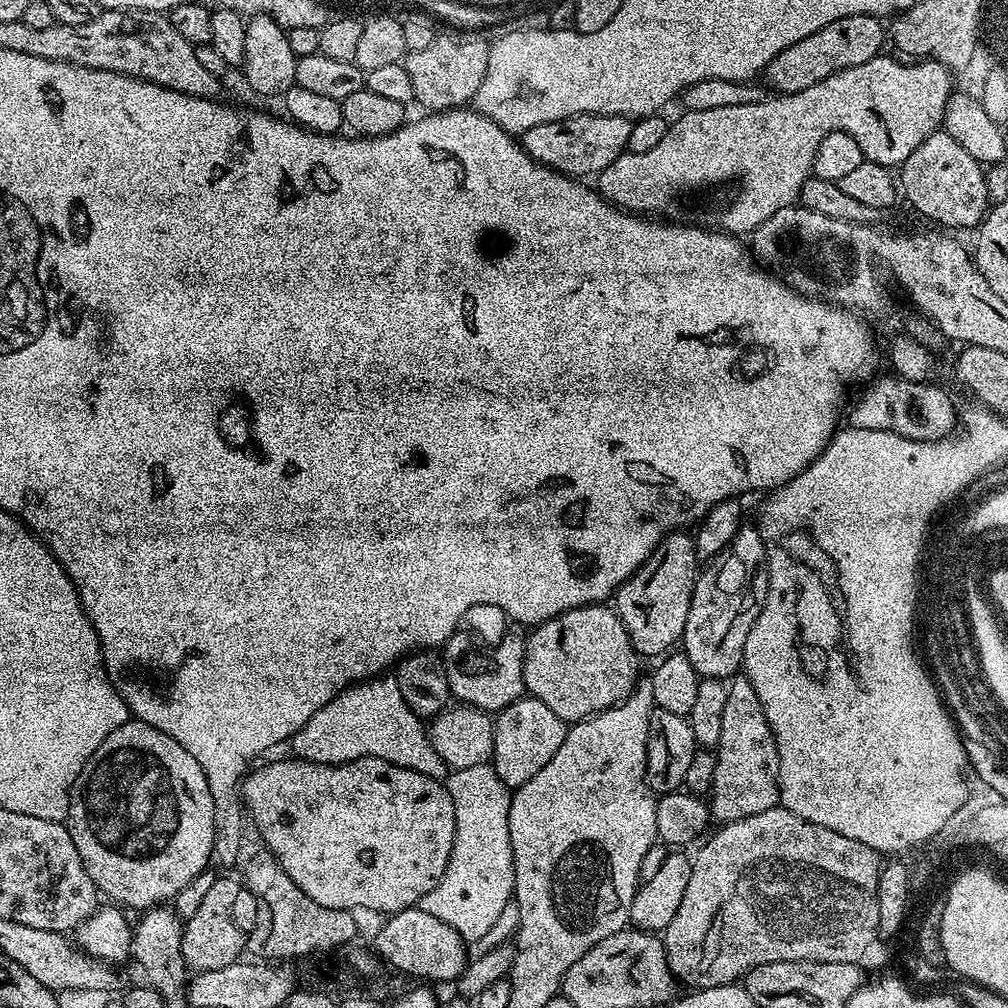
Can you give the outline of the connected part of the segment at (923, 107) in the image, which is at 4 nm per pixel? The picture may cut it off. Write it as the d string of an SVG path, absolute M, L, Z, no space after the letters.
M881 54L870 62L862 62L862 66L850 66L850 70L842 70L830 78L822 78L822 82L814 82L814 86L806 86L806 90L776 94L756 105L723 106L714 110L685 111L684 116L678 117L676 121L673 119L669 123L666 138L662 138L662 142L658 142L658 146L646 150L646 154L634 154L625 150L618 158L614 158L614 162L610 162L610 166L606 166L606 170L598 173L598 181L600 180L598 191L609 204L614 204L617 208L624 209L625 212L655 214L657 217L676 222L681 219L680 208L688 208L684 212L685 218L683 217L683 219L693 225L729 234L751 234L756 231L758 226L762 226L762 222L766 222L766 218L778 214L778 210L793 207L799 201L802 182L806 182L809 176L813 175L812 163L818 154L818 146L822 142L822 138L826 138L826 134L848 132L850 138L854 138L854 142L858 142L864 159L889 166L903 165L904 160L910 158L910 154L914 154L914 150L918 150L920 143L941 127L944 111L948 109L948 102L954 95L952 76L953 73L949 69L945 68L943 64L936 63L935 60L905 62L903 59Z

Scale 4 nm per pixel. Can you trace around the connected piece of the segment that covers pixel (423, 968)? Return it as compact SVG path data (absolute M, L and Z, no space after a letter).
M419 906L393 912L376 932L375 955L389 964L397 973L409 972L412 976L425 976L428 980L454 982L470 963L466 941L460 937L454 926L446 926L434 914L426 914Z

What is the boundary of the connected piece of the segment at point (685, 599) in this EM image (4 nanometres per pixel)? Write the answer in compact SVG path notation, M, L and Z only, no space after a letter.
M677 530L661 538L646 562L614 593L614 611L641 657L663 657L681 643L686 630L686 614L690 614L690 598L698 575L696 542L686 533Z

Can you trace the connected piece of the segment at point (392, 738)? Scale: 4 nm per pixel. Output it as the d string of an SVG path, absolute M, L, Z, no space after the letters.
M390 674L344 688L295 733L290 746L299 759L316 764L345 764L360 757L374 757L439 780L448 772L447 764L434 750L427 727L407 706L395 677Z

